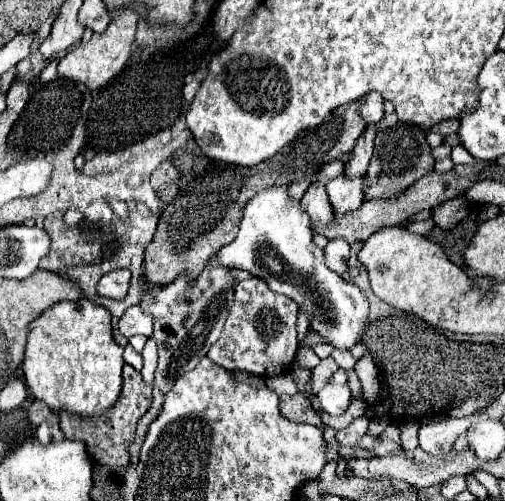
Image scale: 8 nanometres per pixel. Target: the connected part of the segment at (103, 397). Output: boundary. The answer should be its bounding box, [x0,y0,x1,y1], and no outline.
[22,298,122,416]

